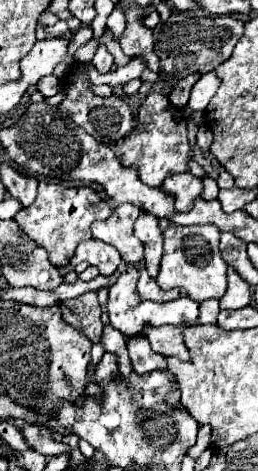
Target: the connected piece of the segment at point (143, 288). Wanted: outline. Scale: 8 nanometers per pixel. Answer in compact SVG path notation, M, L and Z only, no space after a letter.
M142 261L142 263L136 263L134 269L140 273L138 283L136 283L136 291L138 291L138 295L140 295L142 299L156 301L156 303L166 303L166 301L174 301L174 299L178 299L178 297L188 297L186 291L162 291L162 289L158 287L156 279L148 275L144 261Z

